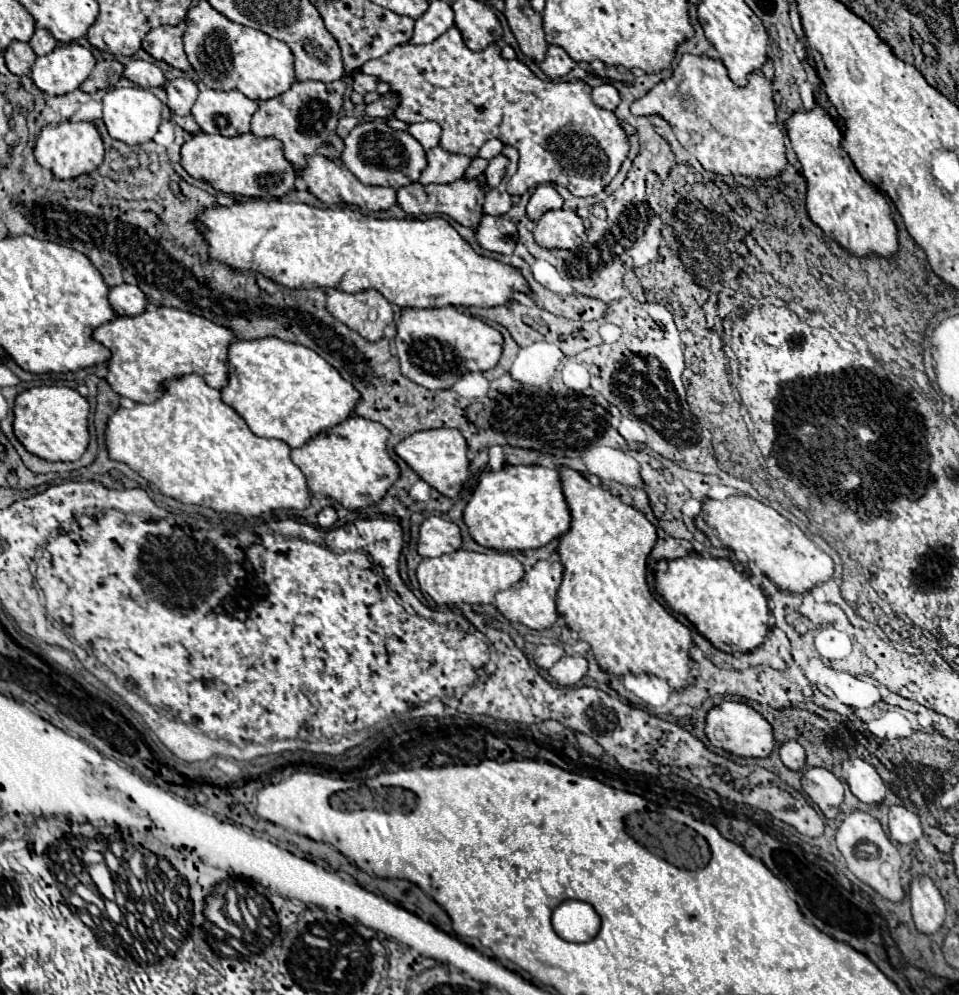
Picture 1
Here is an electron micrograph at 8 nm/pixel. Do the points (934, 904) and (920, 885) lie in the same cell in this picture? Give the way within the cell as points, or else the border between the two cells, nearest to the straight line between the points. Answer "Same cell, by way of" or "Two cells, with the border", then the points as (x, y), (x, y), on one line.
Same cell, by way of (931, 893)

